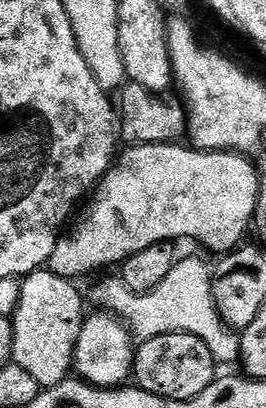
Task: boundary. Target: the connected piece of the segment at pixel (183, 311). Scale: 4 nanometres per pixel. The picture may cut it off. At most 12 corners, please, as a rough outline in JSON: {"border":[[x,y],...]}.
{"border":[[195,257],[148,293],[122,276],[89,301],[140,342],[197,335],[216,362],[239,361],[240,334],[221,319],[212,270]]}

